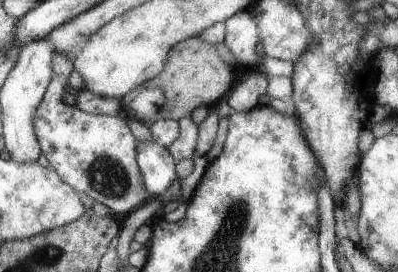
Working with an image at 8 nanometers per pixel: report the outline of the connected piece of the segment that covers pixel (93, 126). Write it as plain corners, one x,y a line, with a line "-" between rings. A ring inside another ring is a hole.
54,53
54,74
32,117
32,126
42,154
63,183
81,195
107,205
112,209
112,215
129,215
151,199
136,160
138,141
122,115
90,114
76,105
63,102
62,95
67,91
67,79
73,68
74,62
68,57

